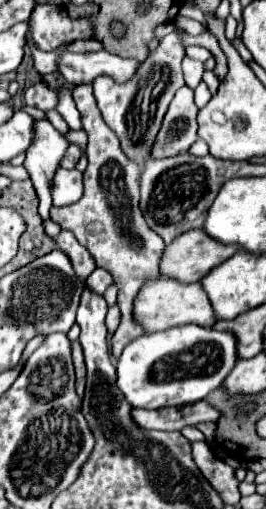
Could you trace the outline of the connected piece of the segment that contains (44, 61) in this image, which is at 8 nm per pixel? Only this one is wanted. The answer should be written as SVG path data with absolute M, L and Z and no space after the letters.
M31 38L27 40L27 46L29 46L31 54L33 54L33 64L35 64L37 72L39 72L39 74L43 74L43 76L47 76L47 74L53 74L53 72L55 72L55 60L57 60L57 56L59 56L61 52L65 52L65 46L61 46L61 48L53 50L53 52L41 52L41 50L37 50L37 48L35 48L35 44L33 44L33 40L31 40Z

